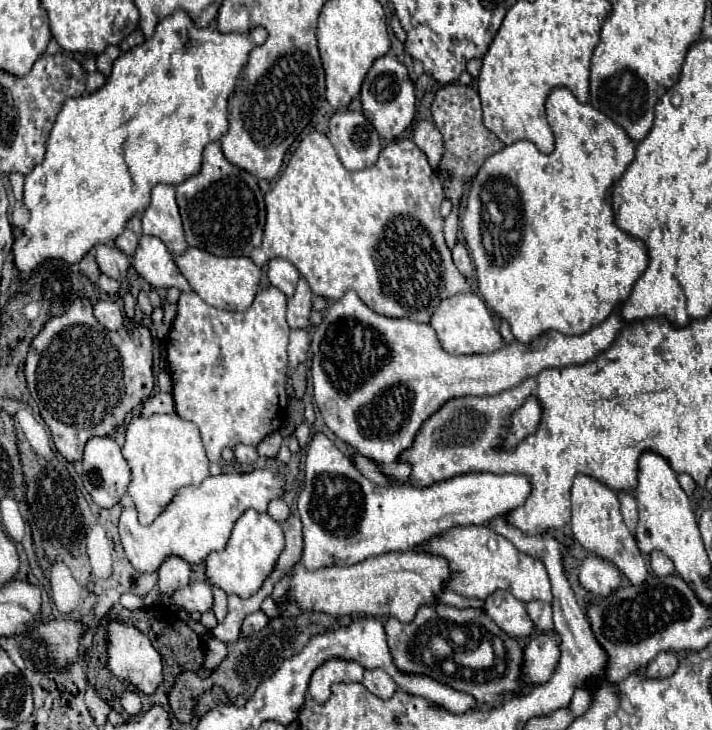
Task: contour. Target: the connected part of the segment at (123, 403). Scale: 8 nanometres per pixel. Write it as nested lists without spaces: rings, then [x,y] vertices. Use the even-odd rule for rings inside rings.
[[[88,298],[74,300],[62,316],[54,316],[46,322],[30,344],[24,376],[28,390],[40,408],[40,416],[52,432],[56,450],[68,462],[82,460],[82,450],[88,438],[108,436],[110,432],[114,434],[116,428],[124,424],[126,416],[152,394],[152,360],[152,334],[144,324],[130,326],[130,330],[122,328],[122,332],[106,332],[94,318]],[[100,380],[106,380],[106,386],[102,386]],[[96,388],[98,398],[94,400]],[[84,402],[90,402],[94,408],[90,410],[90,406],[84,406]]]

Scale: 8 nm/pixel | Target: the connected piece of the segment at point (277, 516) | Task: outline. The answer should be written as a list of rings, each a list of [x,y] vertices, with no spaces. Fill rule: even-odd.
[[[274,500],[274,502],[270,502],[270,506],[268,506],[268,514],[270,514],[274,520],[284,522],[284,520],[290,516],[290,508],[288,508],[288,504],[286,504],[284,500]]]

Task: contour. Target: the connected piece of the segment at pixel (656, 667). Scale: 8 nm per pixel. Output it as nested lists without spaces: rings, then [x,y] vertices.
[[[660,652],[646,670],[648,678],[668,678],[678,668],[678,658],[672,652]]]

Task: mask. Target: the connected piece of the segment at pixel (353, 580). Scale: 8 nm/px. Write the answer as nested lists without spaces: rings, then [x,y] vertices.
[[[408,550],[368,558],[354,566],[326,566],[306,570],[292,566],[276,584],[270,598],[282,604],[298,604],[302,612],[324,612],[330,616],[362,614],[362,616],[396,616],[400,622],[412,622],[420,606],[432,606],[452,578],[450,564],[442,556]]]

